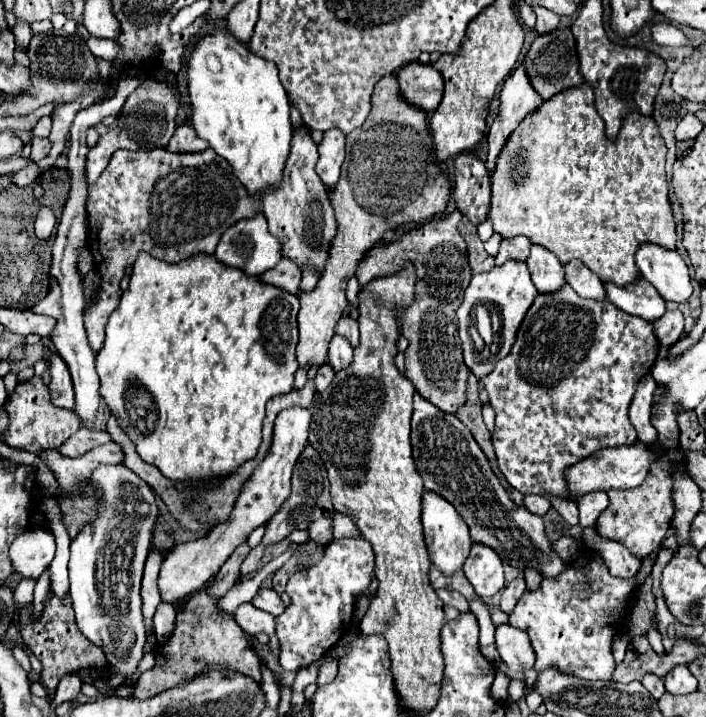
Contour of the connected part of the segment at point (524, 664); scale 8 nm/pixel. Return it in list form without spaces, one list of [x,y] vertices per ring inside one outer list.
[[[512,625],[496,627],[496,649],[510,671],[526,671],[534,667],[534,651],[528,635]]]

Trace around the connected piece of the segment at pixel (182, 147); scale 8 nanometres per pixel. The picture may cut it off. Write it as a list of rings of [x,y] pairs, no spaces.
[[[180,125],[174,131],[174,135],[172,135],[172,139],[170,139],[166,149],[172,151],[172,153],[198,153],[198,151],[208,149],[208,143],[198,139],[190,125]]]

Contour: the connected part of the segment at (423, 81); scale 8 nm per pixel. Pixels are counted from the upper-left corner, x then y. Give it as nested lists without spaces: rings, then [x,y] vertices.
[[[408,63],[398,71],[398,83],[402,95],[412,105],[420,105],[426,113],[440,105],[444,81],[442,75],[432,65]]]

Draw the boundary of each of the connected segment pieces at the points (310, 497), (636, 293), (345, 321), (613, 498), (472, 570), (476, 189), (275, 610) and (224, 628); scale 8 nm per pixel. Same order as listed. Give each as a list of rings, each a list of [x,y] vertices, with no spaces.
[[[306,445],[306,449],[300,453],[296,465],[294,465],[294,473],[292,473],[292,493],[290,497],[286,499],[286,503],[282,505],[282,509],[268,521],[266,525],[266,535],[262,539],[262,543],[252,549],[248,553],[248,557],[244,559],[244,569],[246,571],[254,571],[260,563],[260,557],[262,557],[262,551],[268,547],[268,545],[274,545],[278,541],[282,541],[284,537],[288,537],[292,531],[296,529],[308,529],[310,523],[314,523],[316,519],[320,517],[328,517],[332,513],[332,501],[330,501],[330,491],[328,491],[328,475],[326,475],[326,467],[324,467],[324,461],[320,459],[318,451],[312,449],[310,445]]]
[[[642,277],[626,287],[618,287],[614,283],[606,283],[604,287],[606,287],[606,297],[616,307],[626,311],[628,315],[642,317],[648,323],[658,321],[666,311],[666,303],[658,299],[658,291]]]
[[[342,317],[336,325],[336,335],[348,339],[348,343],[352,347],[358,347],[358,323],[352,319],[352,317]]]
[[[676,447],[668,451],[662,459],[652,465],[648,479],[640,483],[640,487],[632,487],[628,491],[610,491],[608,493],[608,507],[600,513],[596,521],[596,531],[600,537],[622,543],[632,555],[638,559],[648,557],[652,551],[660,549],[662,539],[668,533],[674,515],[674,501],[672,501],[672,471],[686,461],[686,451]]]
[[[480,543],[472,545],[462,571],[472,583],[476,595],[482,599],[496,595],[504,587],[504,569],[500,557],[490,547],[480,547]]]
[[[460,153],[454,165],[454,201],[474,225],[486,221],[490,211],[490,183],[484,161],[472,153]]]
[[[264,587],[254,595],[252,605],[260,611],[266,611],[266,613],[274,615],[274,617],[278,617],[284,611],[284,603],[282,603],[280,595],[274,589],[264,589]]]
[[[226,561],[226,565],[218,571],[218,575],[212,579],[212,585],[204,587],[196,595],[192,595],[184,609],[176,615],[176,627],[168,643],[158,647],[154,651],[156,655],[156,667],[142,673],[142,681],[138,687],[132,689],[134,699],[150,699],[162,691],[168,691],[172,687],[178,687],[184,681],[192,681],[196,675],[208,671],[210,667],[218,669],[228,669],[242,673],[246,677],[252,677],[256,683],[262,683],[262,673],[258,669],[260,659],[250,647],[248,639],[244,637],[246,631],[236,625],[234,615],[218,613],[216,611],[216,601],[236,583],[238,579],[238,567],[240,563]]]

